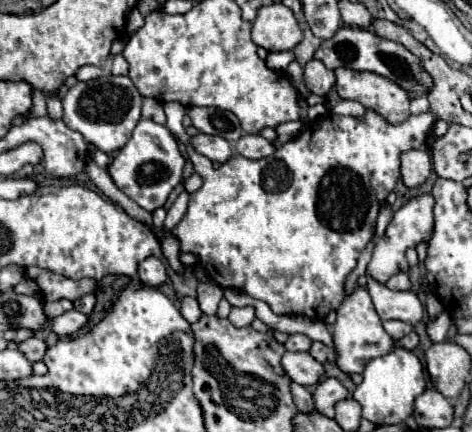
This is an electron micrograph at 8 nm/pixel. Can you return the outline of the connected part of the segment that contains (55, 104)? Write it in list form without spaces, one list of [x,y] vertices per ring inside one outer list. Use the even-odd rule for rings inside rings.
[[[47,95],[47,113],[53,119],[61,119],[61,99],[57,95]]]

